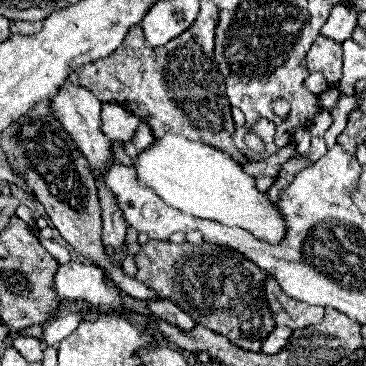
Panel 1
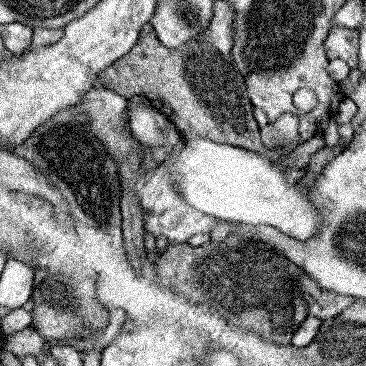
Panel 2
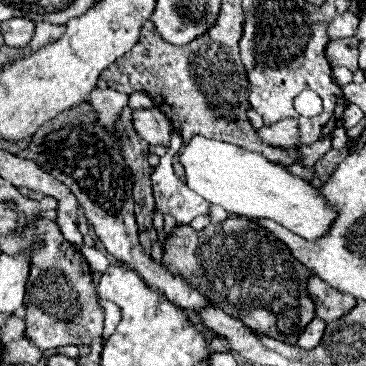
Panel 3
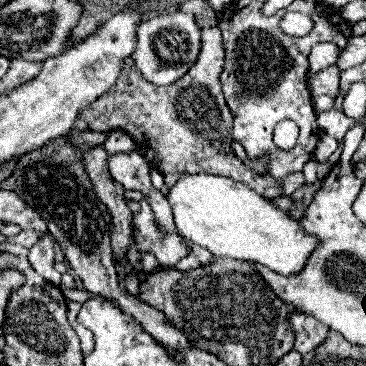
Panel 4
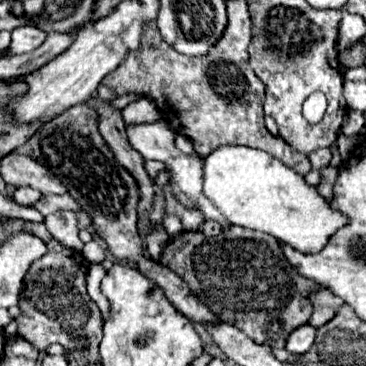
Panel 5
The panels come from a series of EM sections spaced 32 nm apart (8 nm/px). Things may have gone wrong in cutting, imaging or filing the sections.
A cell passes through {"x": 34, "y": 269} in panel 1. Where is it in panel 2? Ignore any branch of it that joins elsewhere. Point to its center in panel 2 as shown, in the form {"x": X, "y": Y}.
{"x": 64, "y": 287}

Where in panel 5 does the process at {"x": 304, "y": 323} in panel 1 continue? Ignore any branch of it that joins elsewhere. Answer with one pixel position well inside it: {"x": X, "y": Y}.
{"x": 325, "y": 303}

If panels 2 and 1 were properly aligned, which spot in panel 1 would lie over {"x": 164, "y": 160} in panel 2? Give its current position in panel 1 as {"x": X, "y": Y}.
{"x": 138, "y": 159}

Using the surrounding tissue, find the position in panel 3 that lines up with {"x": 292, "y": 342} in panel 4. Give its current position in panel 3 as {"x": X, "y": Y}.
{"x": 315, "y": 310}

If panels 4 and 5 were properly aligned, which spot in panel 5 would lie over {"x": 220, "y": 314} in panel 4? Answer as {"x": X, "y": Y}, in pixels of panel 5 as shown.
{"x": 236, "y": 283}

